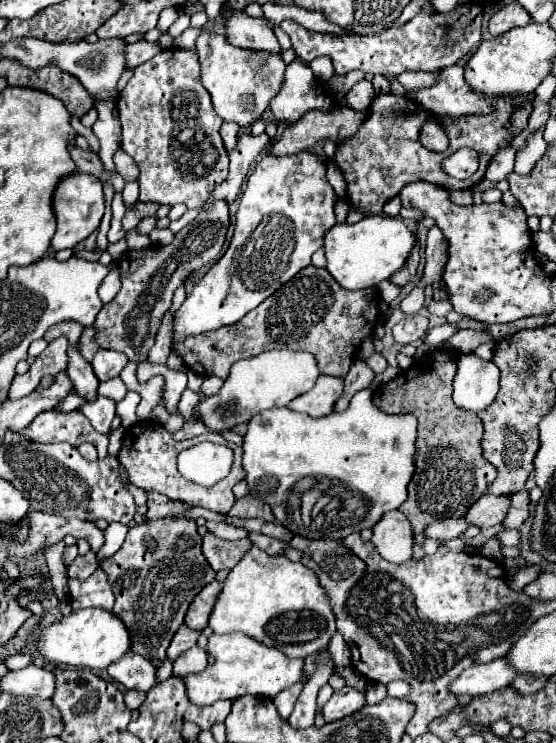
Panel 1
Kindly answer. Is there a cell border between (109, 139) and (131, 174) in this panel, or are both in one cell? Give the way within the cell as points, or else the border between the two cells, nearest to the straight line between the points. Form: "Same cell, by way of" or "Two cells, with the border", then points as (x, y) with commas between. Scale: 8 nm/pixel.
Two cells, with the border (117, 175), (116, 165), (113, 157), (114, 154), (120, 149)

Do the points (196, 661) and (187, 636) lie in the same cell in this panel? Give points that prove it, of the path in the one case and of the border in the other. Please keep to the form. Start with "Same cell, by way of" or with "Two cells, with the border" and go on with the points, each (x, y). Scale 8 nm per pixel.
Two cells, with the border (173, 663), (182, 654), (184, 654), (184, 652), (187, 652), (188, 650), (190, 650), (190, 648), (193, 648), (196, 645)

